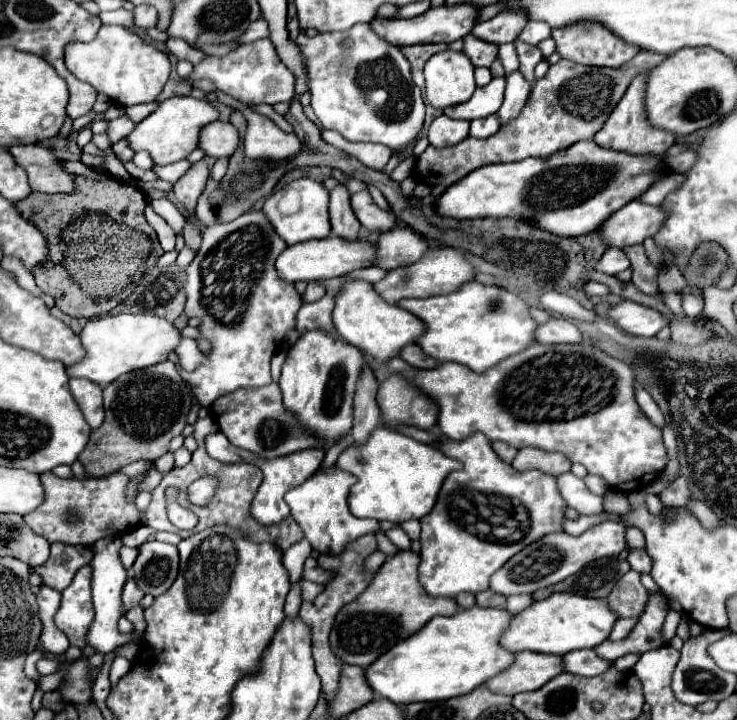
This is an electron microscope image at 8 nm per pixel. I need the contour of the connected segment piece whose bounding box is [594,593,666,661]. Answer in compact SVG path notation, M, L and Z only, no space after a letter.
M650 593L648 607L644 615L638 619L636 627L628 635L628 639L620 643L604 641L600 647L594 647L602 659L616 661L628 653L646 653L652 649L660 649L664 645L662 639L662 625L666 619L666 605L662 593Z

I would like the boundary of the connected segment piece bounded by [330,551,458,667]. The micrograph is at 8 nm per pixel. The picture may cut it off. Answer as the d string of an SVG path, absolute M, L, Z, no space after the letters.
M398 551L380 567L368 589L358 595L352 603L344 605L336 615L336 623L330 633L332 651L344 659L348 665L368 667L382 653L386 653L396 643L408 639L420 631L436 615L454 615L458 603L448 597L428 595L418 581L420 555L414 551Z

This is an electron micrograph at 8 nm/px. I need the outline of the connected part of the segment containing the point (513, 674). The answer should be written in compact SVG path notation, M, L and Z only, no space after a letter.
M522 651L516 653L516 663L510 667L510 671L502 671L486 685L496 693L516 695L522 691L536 691L560 673L564 673L562 655Z

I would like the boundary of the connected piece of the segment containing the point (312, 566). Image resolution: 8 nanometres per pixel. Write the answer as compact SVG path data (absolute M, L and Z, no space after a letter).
M308 557L304 563L302 579L308 579L312 583L324 583L324 579L328 579L328 571L320 571L320 567L316 567L316 559Z

